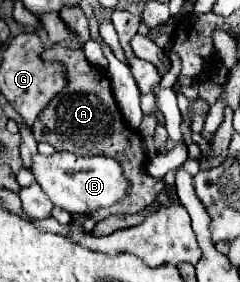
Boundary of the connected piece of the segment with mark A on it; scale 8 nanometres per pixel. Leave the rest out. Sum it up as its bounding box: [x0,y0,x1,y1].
[32,45,164,221]

